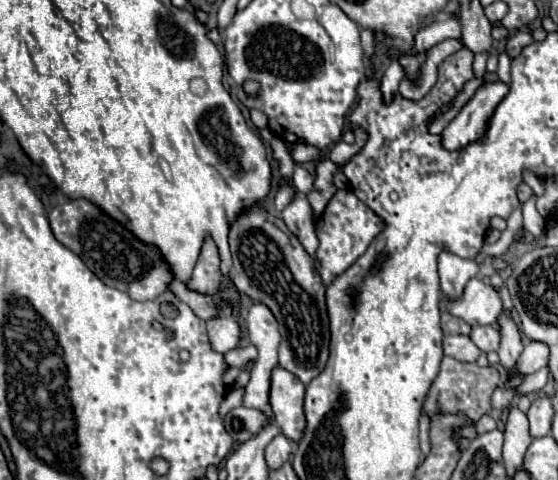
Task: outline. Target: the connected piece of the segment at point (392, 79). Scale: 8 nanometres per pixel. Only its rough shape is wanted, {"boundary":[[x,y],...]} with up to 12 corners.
{"boundary":[[391,63],[381,79],[379,91],[389,105],[403,79],[401,67]]}

